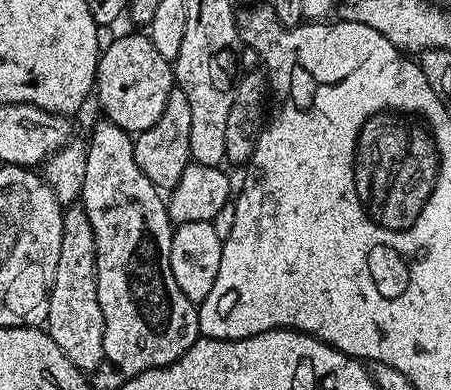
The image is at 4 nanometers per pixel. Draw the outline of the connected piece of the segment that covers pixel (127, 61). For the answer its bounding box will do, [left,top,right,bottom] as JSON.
[95,34,175,133]

